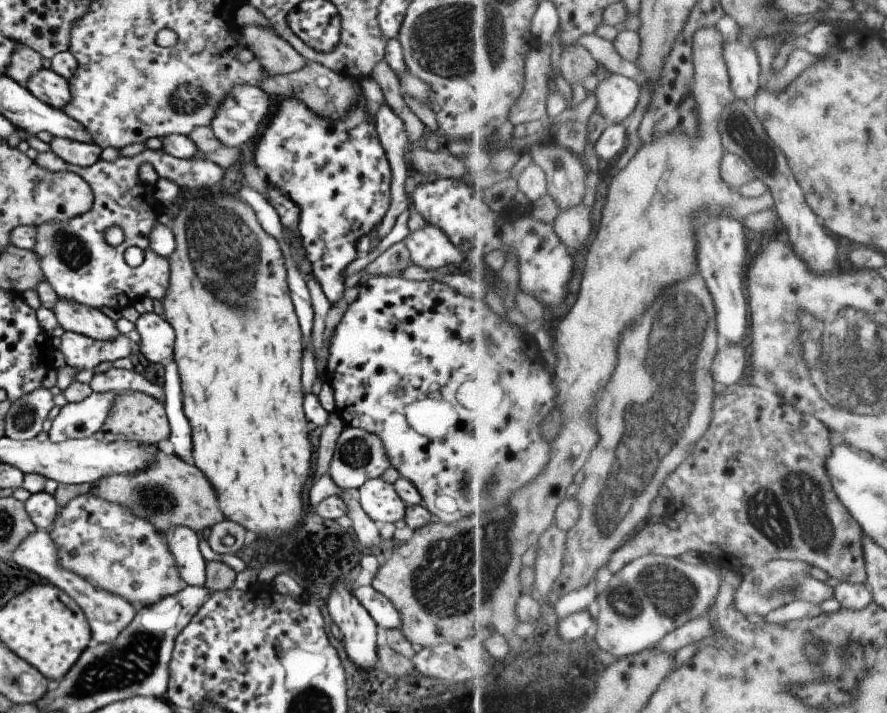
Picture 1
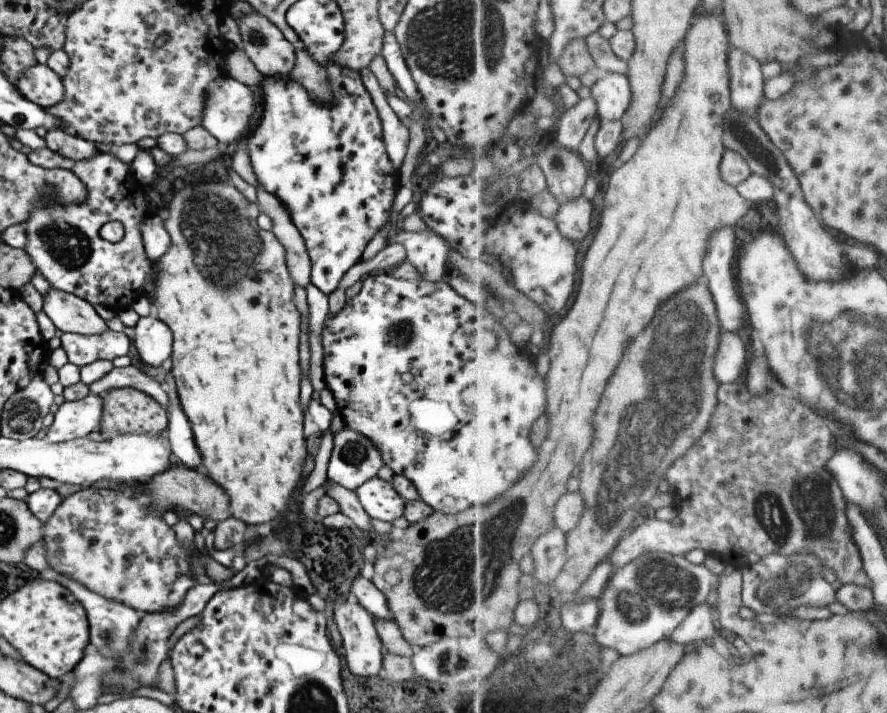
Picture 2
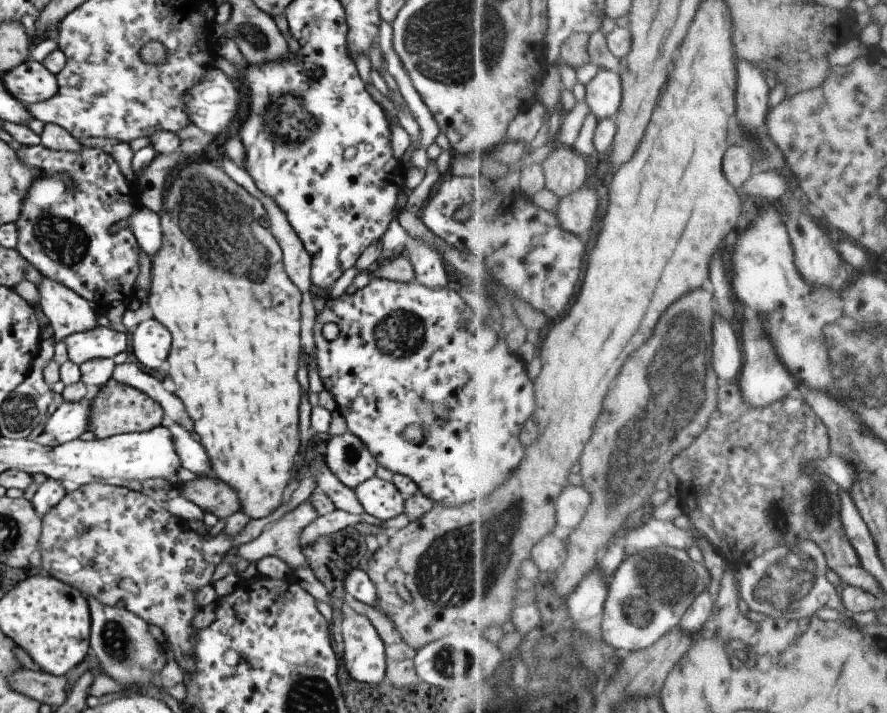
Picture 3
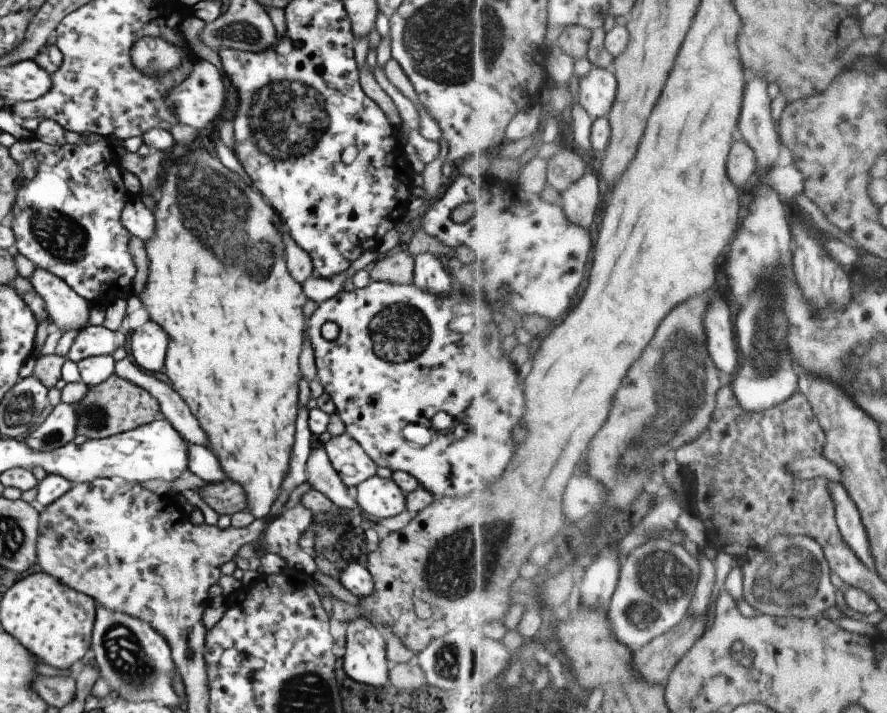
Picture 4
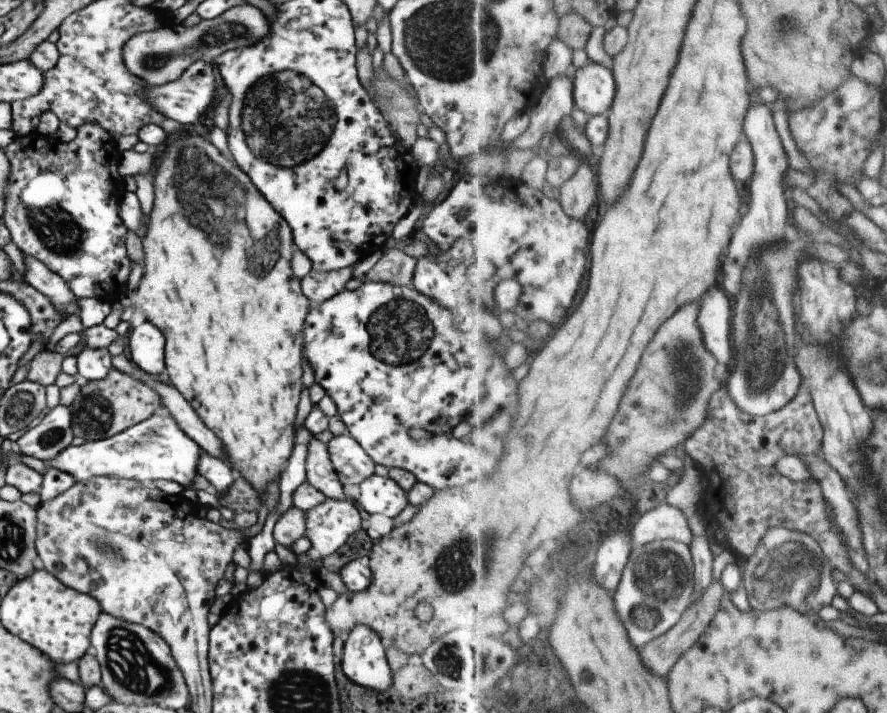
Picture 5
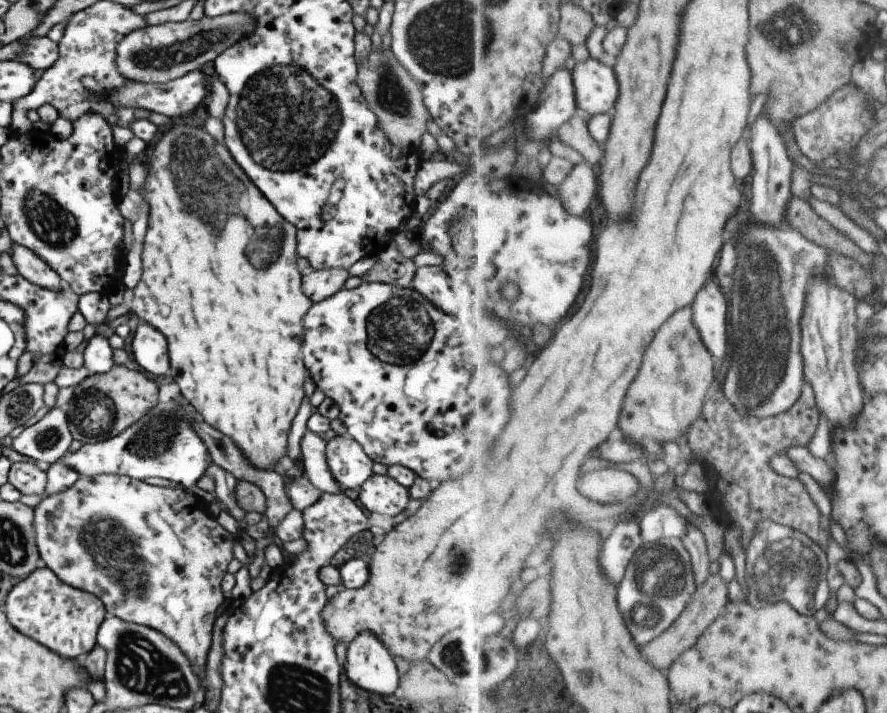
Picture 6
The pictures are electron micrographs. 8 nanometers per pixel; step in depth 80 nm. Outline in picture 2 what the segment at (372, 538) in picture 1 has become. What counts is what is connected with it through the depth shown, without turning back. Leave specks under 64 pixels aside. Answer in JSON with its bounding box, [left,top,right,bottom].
[325,481,374,532]

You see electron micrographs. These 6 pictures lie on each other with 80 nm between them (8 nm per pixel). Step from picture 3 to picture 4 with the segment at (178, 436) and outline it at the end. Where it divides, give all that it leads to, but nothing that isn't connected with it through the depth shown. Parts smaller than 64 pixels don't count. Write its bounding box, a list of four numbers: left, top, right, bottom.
[183,440,226,483]

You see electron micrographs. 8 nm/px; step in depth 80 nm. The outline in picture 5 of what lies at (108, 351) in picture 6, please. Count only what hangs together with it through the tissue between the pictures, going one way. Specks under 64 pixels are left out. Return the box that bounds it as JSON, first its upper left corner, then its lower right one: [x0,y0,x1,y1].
[76,348,112,382]

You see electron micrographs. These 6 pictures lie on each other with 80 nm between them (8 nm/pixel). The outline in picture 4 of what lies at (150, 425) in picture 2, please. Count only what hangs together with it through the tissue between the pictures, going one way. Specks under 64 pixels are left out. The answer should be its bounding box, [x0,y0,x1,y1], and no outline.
[72,373,160,439]

